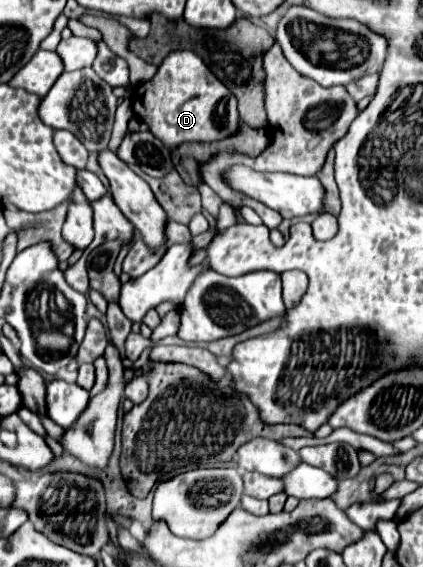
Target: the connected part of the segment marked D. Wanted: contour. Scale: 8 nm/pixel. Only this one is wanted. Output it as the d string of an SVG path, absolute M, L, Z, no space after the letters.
M192 51L170 53L158 67L158 73L134 89L132 111L148 125L148 131L170 149L176 149L176 145L182 145L184 141L220 141L240 131L236 97L228 93Z

